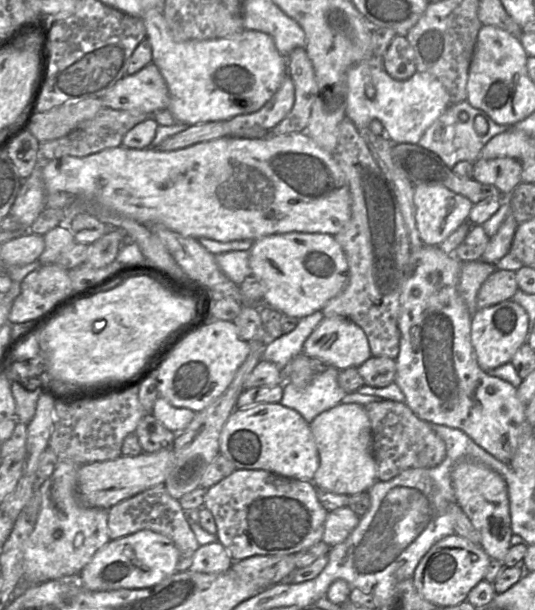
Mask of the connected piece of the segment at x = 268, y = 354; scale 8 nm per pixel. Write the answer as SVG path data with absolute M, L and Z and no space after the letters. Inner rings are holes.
M322 310L299 319L294 330L270 340L264 346L262 359L274 363L284 372L290 362L302 352L306 339L324 318Z

